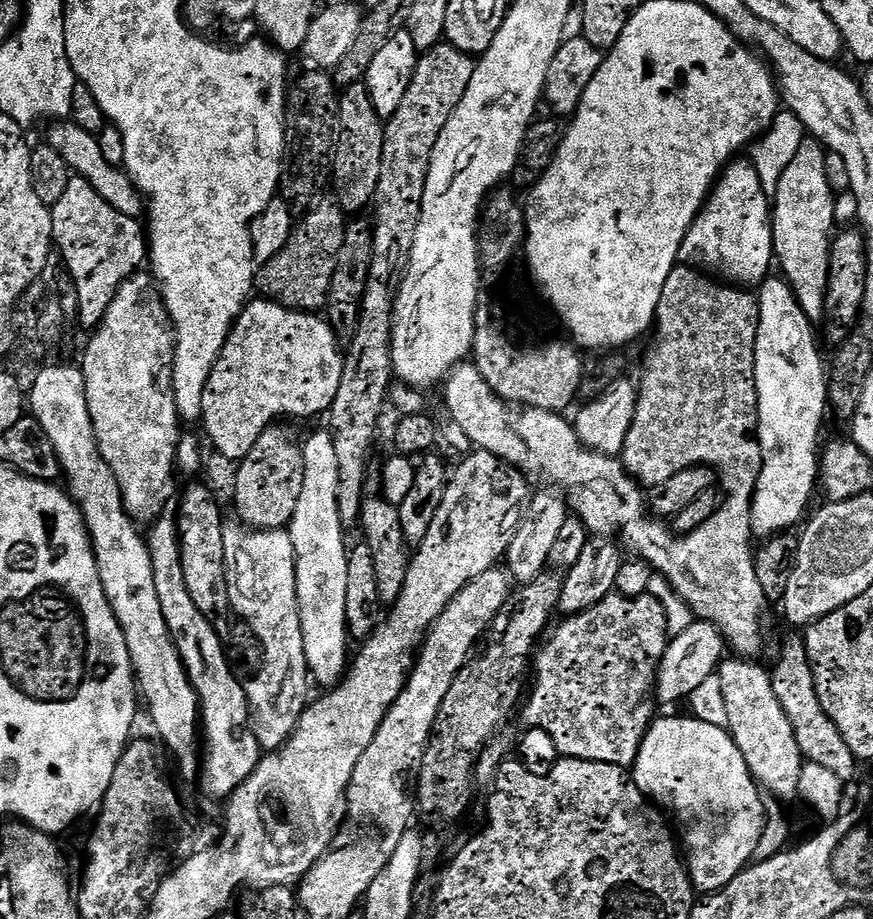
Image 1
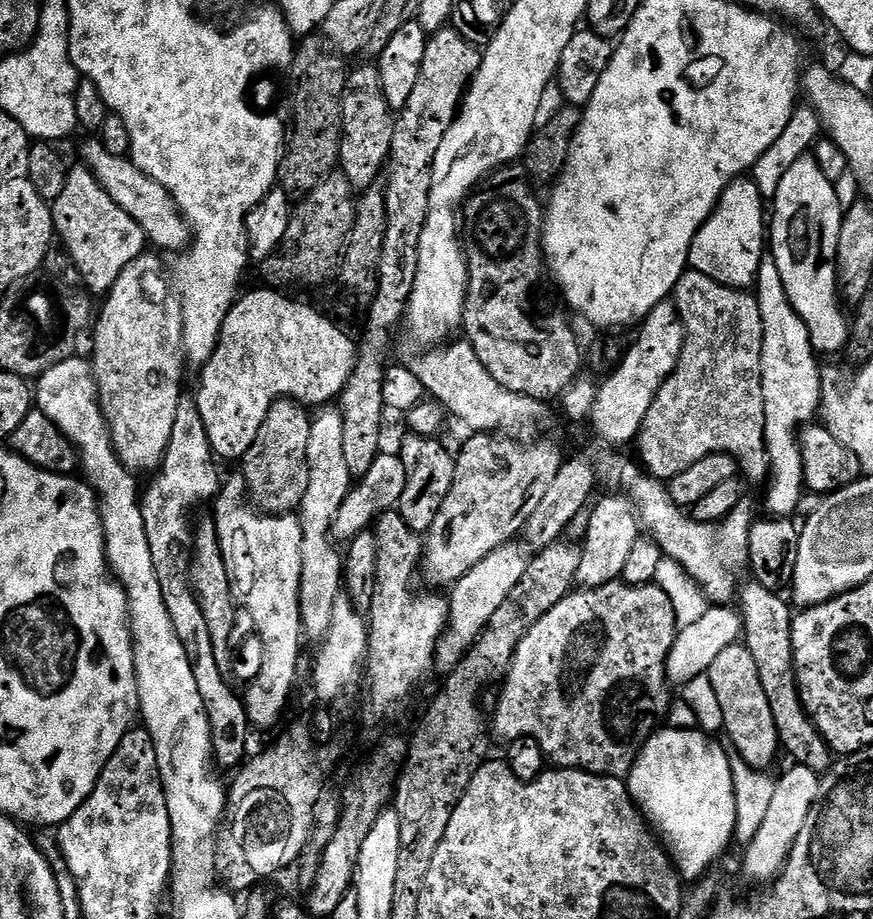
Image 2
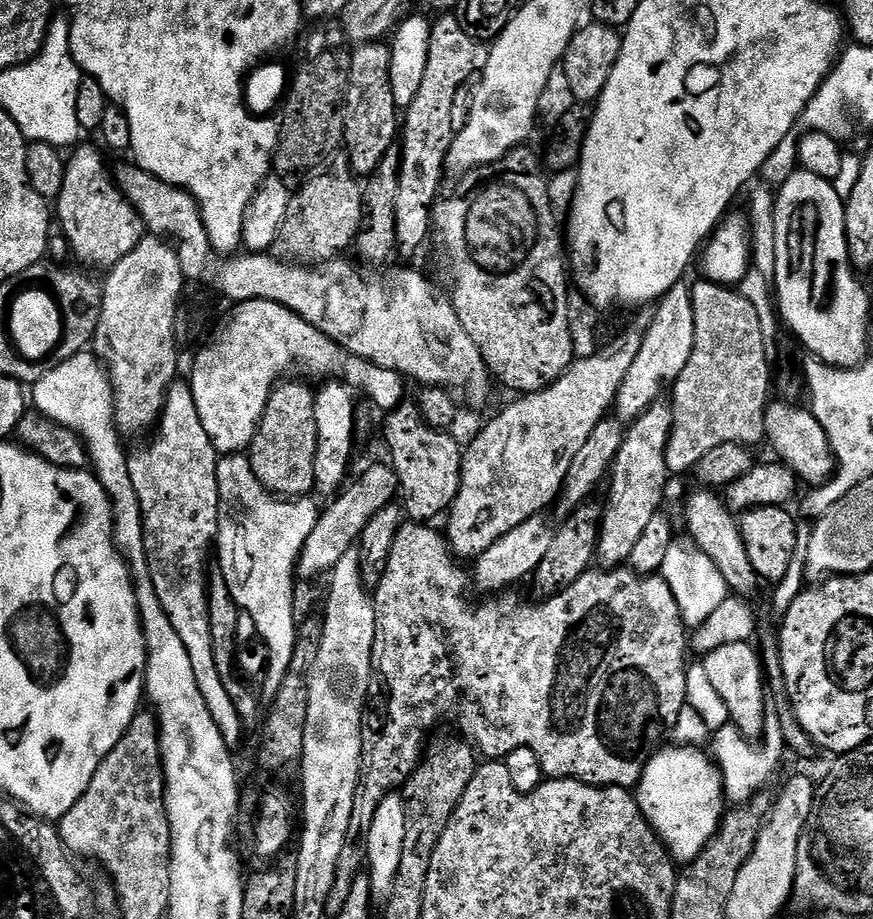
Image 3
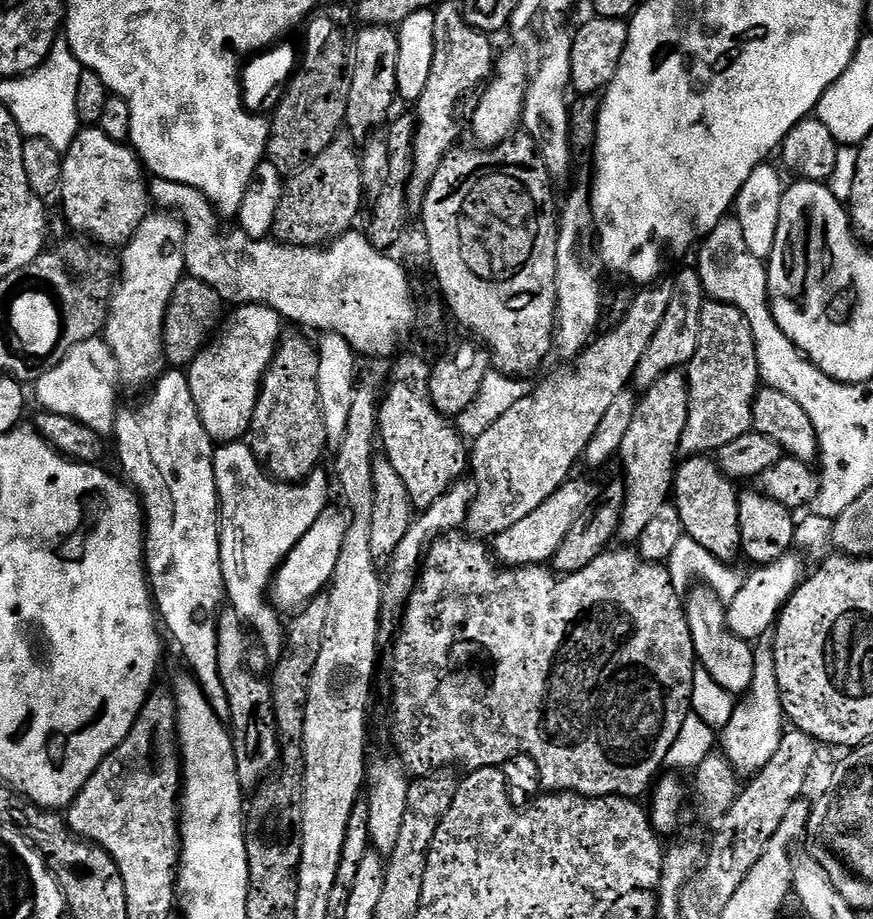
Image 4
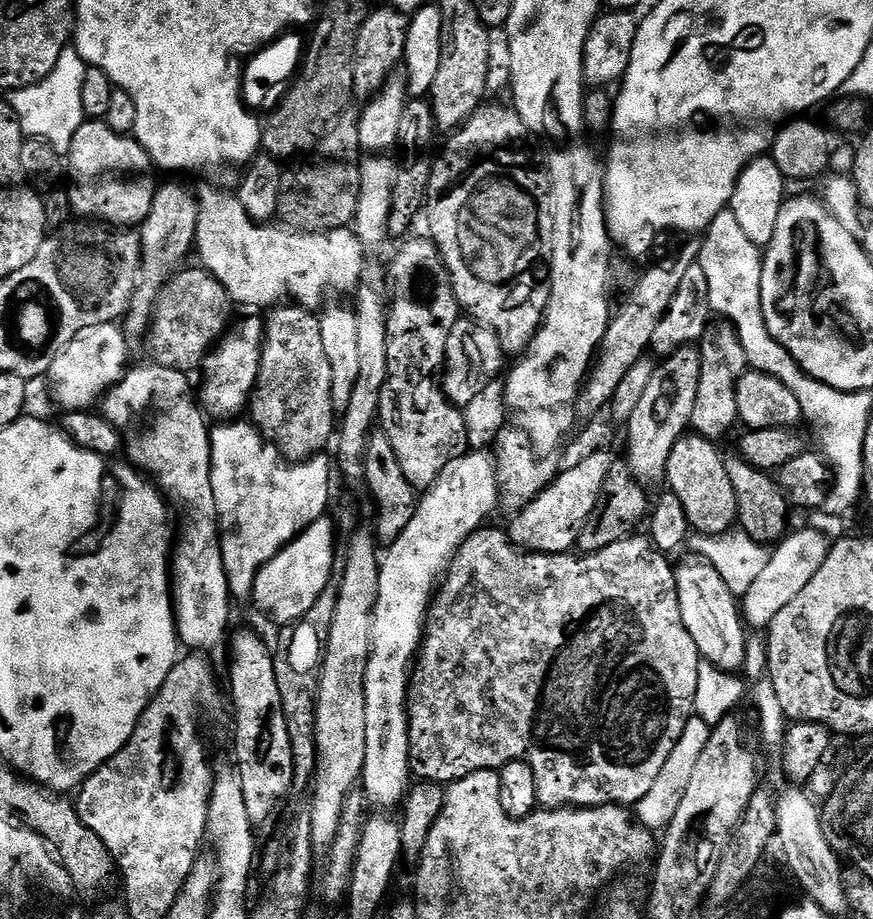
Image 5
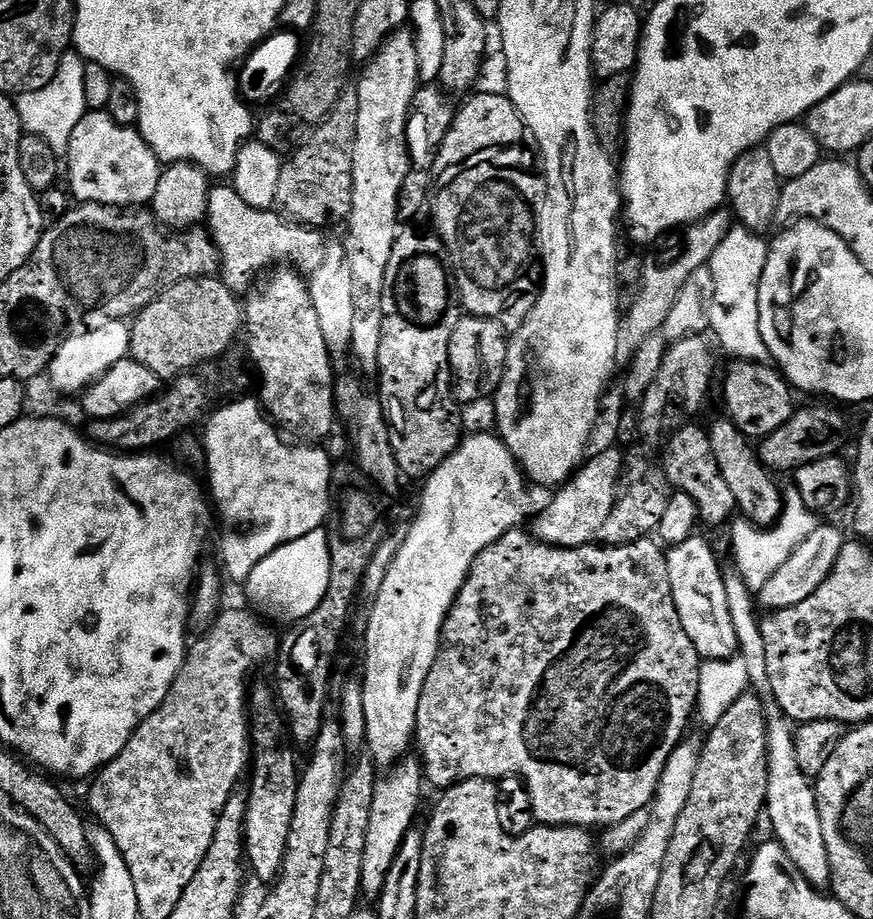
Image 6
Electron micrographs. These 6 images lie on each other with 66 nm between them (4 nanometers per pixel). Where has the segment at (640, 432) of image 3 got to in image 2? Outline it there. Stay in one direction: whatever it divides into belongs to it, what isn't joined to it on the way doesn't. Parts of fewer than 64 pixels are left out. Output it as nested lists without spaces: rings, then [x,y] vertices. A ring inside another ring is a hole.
[[[624,494],[604,496],[590,511],[588,533],[582,538],[582,562],[578,565],[576,583],[580,588],[597,588],[621,579],[626,570],[626,561],[634,542],[642,534],[641,521],[636,508]]]

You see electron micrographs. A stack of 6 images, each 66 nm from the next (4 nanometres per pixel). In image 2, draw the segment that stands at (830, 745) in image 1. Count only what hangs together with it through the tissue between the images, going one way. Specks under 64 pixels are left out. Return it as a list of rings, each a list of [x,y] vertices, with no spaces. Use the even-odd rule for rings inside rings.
[[[749,579],[747,583],[741,583],[738,588],[742,643],[754,657],[754,666],[758,666],[758,678],[762,678],[762,690],[766,690],[766,699],[770,701],[770,714],[774,714],[780,747],[793,756],[797,765],[819,774],[827,773],[834,763],[834,753],[804,709],[796,685],[796,664],[792,661],[793,609],[783,595],[766,590],[757,580]]]

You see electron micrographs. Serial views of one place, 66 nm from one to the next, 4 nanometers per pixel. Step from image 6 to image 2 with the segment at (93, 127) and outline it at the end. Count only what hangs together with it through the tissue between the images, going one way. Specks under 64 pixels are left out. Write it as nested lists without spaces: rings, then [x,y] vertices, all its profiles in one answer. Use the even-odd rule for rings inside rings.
[[[83,166],[69,167],[66,186],[56,200],[51,201],[52,226],[55,235],[68,247],[72,264],[84,279],[83,287],[93,297],[107,294],[118,282],[118,274],[134,262],[134,258],[145,255],[146,241],[142,226],[106,194],[98,178]]]

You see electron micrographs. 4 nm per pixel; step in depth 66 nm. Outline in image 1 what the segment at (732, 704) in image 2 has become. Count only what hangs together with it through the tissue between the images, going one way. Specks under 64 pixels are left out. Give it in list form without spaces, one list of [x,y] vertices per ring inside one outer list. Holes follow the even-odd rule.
[[[728,658],[718,669],[722,698],[726,702],[728,733],[742,752],[742,758],[746,760],[752,779],[765,793],[798,788],[799,782],[794,782],[793,785],[792,780],[799,780],[800,776],[788,772],[796,768],[794,760],[801,756],[800,747],[796,745],[788,719],[785,718],[782,706],[772,689],[769,669],[756,663],[760,662],[753,662],[748,658]]]

